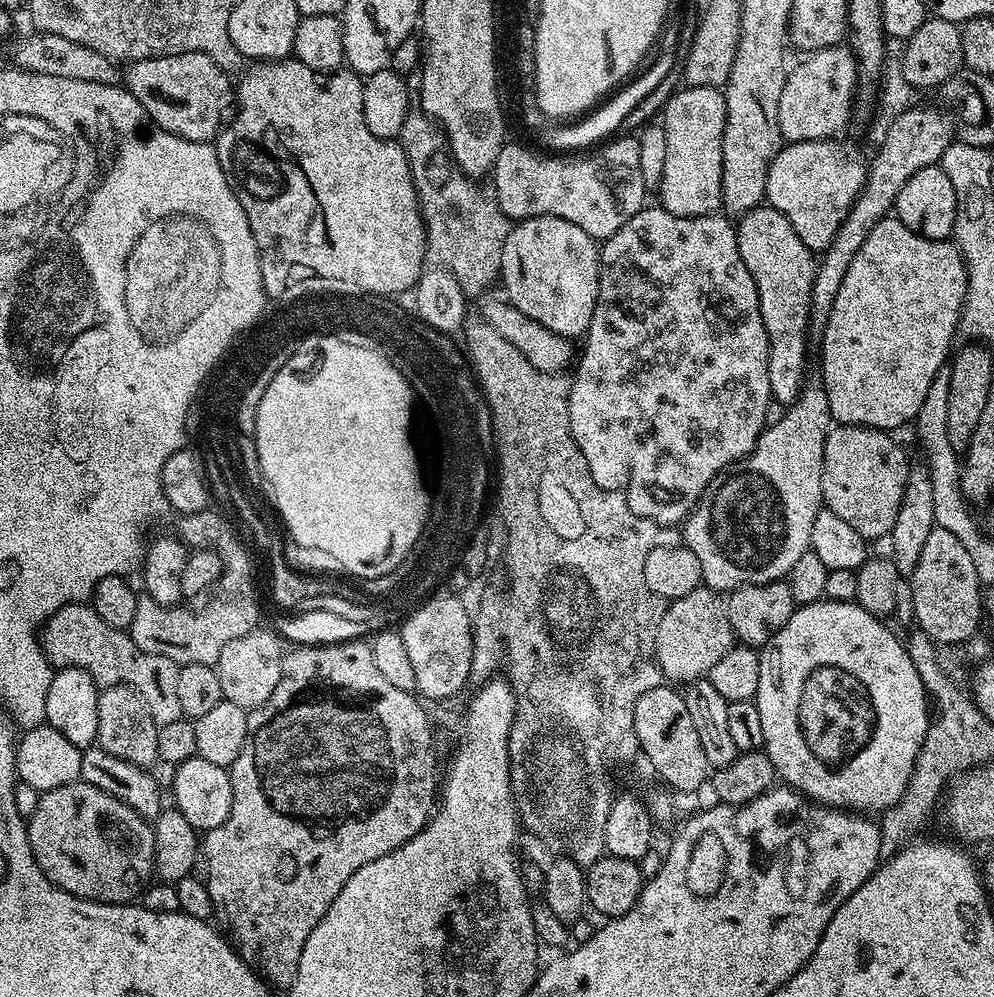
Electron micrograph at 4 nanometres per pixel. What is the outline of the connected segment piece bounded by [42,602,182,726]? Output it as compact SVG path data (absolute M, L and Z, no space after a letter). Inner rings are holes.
M91 603L62 606L46 621L42 629L44 653L57 669L85 668L100 688L109 688L119 678L146 702L150 718L157 726L178 722L182 718L182 701L178 699L178 670L180 665L158 654L146 654L125 629L106 626L93 610Z

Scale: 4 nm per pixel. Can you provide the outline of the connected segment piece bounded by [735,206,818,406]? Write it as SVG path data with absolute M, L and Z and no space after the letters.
M761 206L739 217L735 225L738 250L754 286L758 290L758 306L762 314L762 326L766 326L768 339L768 373L772 399L785 406L796 403L800 389L806 383L804 367L808 364L808 319L810 318L810 294L814 286L817 257L794 234L794 226L786 222L778 210Z

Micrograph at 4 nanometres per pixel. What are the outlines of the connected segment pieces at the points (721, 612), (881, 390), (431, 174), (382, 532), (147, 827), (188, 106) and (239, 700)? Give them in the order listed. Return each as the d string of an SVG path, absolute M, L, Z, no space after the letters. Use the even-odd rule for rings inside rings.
M701 586L690 590L690 594L671 601L665 607L662 622L658 622L658 634L656 635L656 665L660 667L661 677L665 681L687 686L694 680L707 677L710 666L714 666L714 662L718 662L718 658L722 658L722 654L726 654L733 648L732 627L724 605L725 601L722 599L721 593Z
M895 215L884 217L874 230L870 230L870 238L862 242L862 250L854 254L854 262L850 262L850 270L846 270L846 278L842 278L842 286L838 289L838 298L834 298L834 310L830 310L830 322L826 322L824 339L819 345L820 368L824 371L822 383L826 390L826 398L830 406L830 414L837 425L858 424L861 428L879 428L896 430L903 424L911 425L916 419L918 410L922 410L922 402L926 402L926 390L930 390L930 382L934 382L934 374L949 363L953 351L952 339L957 339L960 326L960 311L964 309L964 299L968 293L966 266L960 253L951 239L931 240L914 234Z
M409 111L406 122L402 122L402 130L398 143L408 159L412 171L412 181L416 187L416 197L420 200L420 215L424 218L424 233L426 234L426 260L429 265L445 268L452 272L454 278L462 286L462 290L472 298L479 297L492 283L497 283L502 266L502 246L508 237L510 221L498 205L490 202L480 193L475 179L467 176L456 164L456 159L448 151L448 137L444 135L441 125L431 116L424 115L423 111Z
M337 340L314 342L310 350L297 350L274 374L274 378L271 378L261 402L258 403L255 441L260 470L264 475L265 485L270 489L275 511L287 535L292 535L302 547L313 548L314 551L337 560L349 572L349 577L361 576L361 581L364 582L392 572L410 554L428 519L430 492L429 489L428 492L424 489L425 473L416 465L416 456L412 456L412 439L408 436L408 388L404 388L404 380L400 380L400 376L396 376L396 372L392 372L392 368L388 368L388 364L380 360L380 356L372 356L372 352L363 352L361 348L348 348L348 343Z
M78 779L58 790L40 793L40 801L27 817L30 850L46 878L62 890L99 904L126 904L135 901L153 879L156 871L156 843L152 824L126 802Z
M187 52L186 54L174 54L173 56L155 56L153 60L133 60L123 69L123 87L127 88L128 93L134 97L134 99L139 102L142 106L142 110L146 110L146 114L150 117L152 121L158 126L162 126L162 130L166 130L170 134L175 136L181 136L186 138L190 142L202 142L207 144L209 142L215 141L222 125L225 123L226 115L224 116L224 111L227 110L228 104L233 103L234 100L234 80L229 73L225 72L223 68L219 68L214 62L212 56L207 56L201 52Z
M257 626L242 638L226 642L226 646L222 646L222 654L218 654L218 662L214 666L218 682L222 682L224 699L234 702L234 706L249 710L262 706L266 698L274 694L274 686L278 686L282 678L286 644L271 627L268 628Z

